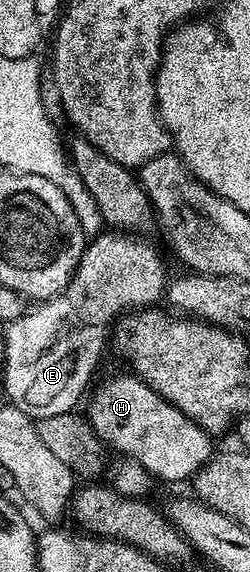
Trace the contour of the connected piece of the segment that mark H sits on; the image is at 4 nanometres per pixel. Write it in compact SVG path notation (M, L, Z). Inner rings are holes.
M137 376L129 377L114 378L91 396L90 426L109 449L111 446L119 455L139 462L159 483L193 479L212 457L211 435L184 416L180 408L164 400L147 382Z

